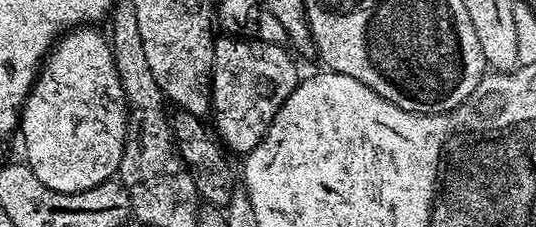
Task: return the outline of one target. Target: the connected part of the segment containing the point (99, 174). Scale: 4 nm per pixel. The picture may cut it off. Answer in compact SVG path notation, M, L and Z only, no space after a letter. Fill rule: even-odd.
M93 25L79 26L69 32L63 33L62 37L54 43L49 54L46 55L42 69L38 71L38 77L34 79L34 87L30 95L26 97L26 105L22 107L20 115L20 135L26 145L25 165L36 176L36 180L48 184L56 192L84 192L88 188L96 188L100 184L111 181L118 173L118 165L124 152L124 140L126 139L126 96L120 82L120 76L114 63L114 49L110 46L110 39L105 33L102 34Z

